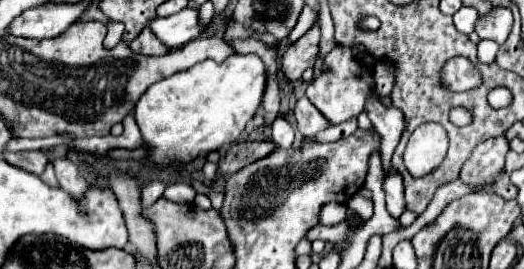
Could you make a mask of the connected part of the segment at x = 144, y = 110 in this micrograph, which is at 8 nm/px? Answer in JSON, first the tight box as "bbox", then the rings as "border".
{"bbox":[135,54,265,168],"border":[[[233,54],[223,64],[205,60],[153,84],[135,104],[135,122],[143,138],[143,168],[189,164],[221,146],[233,144],[261,108],[265,68],[257,54]]]}

